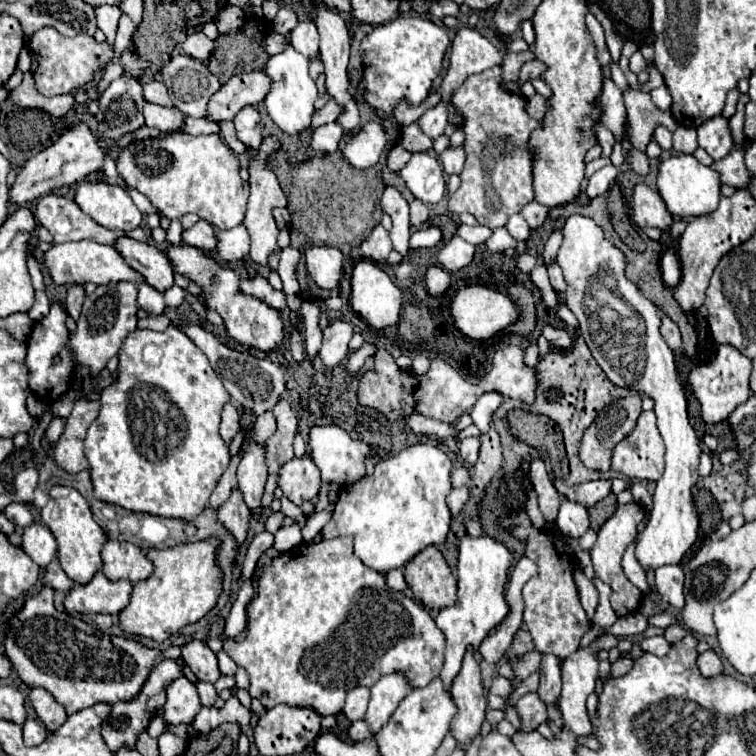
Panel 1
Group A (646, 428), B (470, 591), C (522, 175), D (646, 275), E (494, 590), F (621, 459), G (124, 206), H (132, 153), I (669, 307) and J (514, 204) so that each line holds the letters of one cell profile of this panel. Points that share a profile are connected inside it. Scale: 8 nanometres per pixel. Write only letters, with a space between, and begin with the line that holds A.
A F
B E
C J
D I
G
H

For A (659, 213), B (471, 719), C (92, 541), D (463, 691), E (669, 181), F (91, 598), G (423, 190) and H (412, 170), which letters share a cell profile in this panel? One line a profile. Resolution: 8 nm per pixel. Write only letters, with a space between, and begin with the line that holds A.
A
B D
C
E
F
G H

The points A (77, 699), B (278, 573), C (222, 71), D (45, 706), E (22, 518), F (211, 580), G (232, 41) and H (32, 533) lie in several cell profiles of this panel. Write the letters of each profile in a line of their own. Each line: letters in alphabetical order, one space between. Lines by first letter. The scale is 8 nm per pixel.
A
B
C G
D
E
F
H

